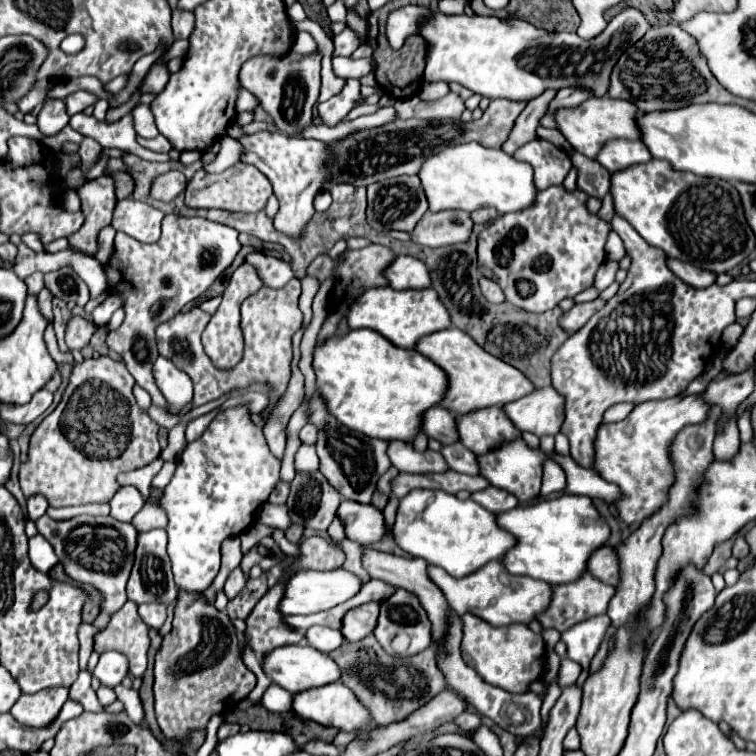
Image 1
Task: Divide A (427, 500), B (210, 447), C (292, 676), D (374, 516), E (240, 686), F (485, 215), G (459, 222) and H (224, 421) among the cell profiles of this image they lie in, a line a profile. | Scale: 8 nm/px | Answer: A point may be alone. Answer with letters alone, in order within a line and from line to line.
A
B H
C
D
E
F
G

